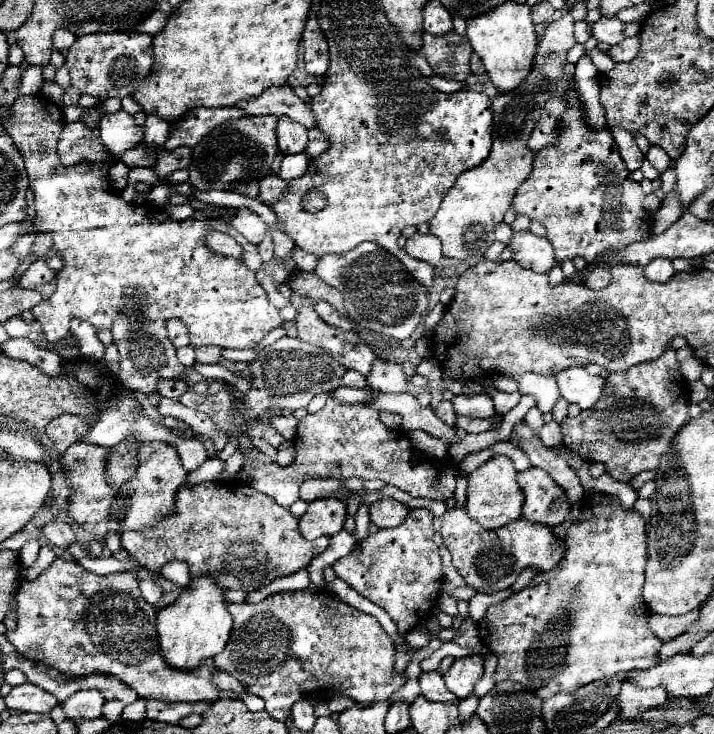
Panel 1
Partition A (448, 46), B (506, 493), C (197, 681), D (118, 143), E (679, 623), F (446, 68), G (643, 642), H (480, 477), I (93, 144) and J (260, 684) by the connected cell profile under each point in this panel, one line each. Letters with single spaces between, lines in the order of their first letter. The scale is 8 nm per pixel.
A F
B H
C
D
E
G
I
J

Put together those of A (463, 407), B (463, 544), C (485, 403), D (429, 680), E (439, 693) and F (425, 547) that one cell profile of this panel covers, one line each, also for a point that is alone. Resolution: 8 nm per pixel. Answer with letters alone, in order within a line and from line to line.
A C
B
D E
F

